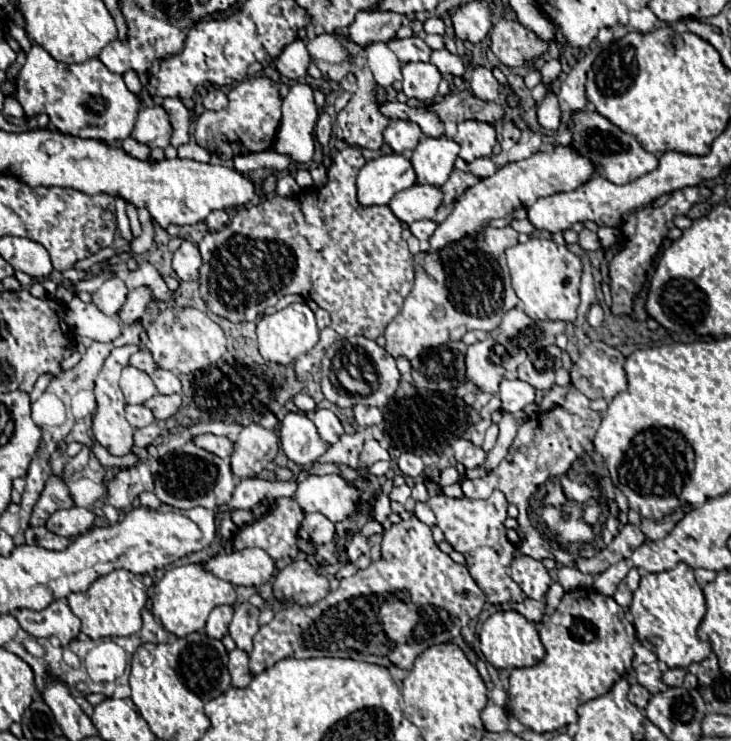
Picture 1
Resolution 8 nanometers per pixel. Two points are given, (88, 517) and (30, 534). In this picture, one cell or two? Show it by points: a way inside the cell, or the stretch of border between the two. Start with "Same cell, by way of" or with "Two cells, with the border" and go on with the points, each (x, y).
Two cells, with the border (45, 526), (47, 527), (47, 529), (49, 529), (49, 531), (55, 533), (55, 535), (66, 537), (70, 540)

